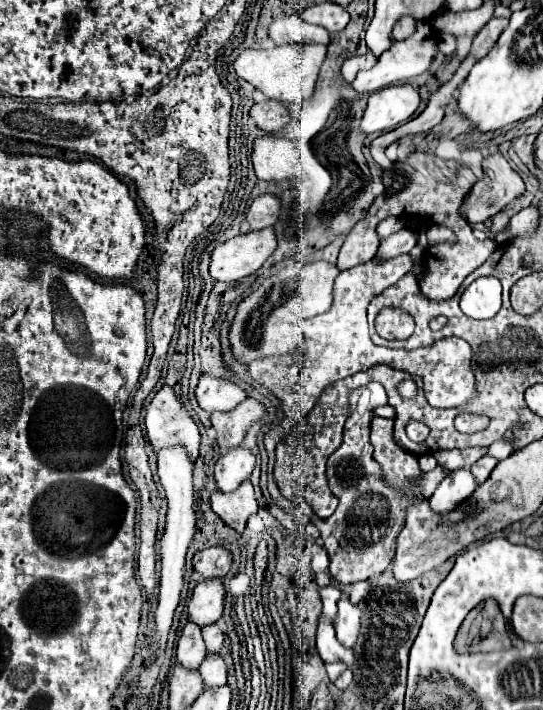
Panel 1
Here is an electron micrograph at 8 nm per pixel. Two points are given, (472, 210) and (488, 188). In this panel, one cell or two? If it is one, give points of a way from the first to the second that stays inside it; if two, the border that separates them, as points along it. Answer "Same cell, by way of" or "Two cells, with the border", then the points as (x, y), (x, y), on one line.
Same cell, by way of (482, 199)

